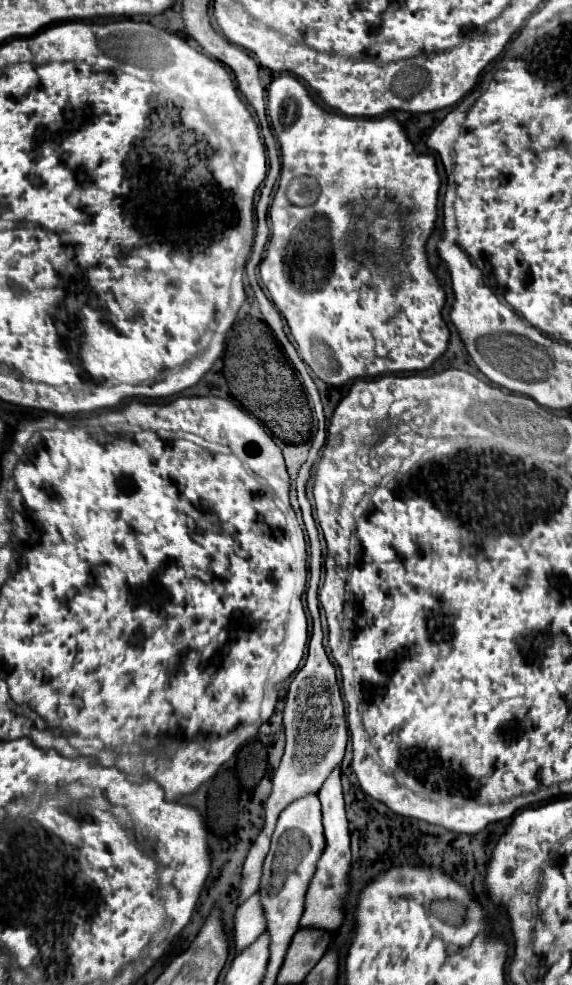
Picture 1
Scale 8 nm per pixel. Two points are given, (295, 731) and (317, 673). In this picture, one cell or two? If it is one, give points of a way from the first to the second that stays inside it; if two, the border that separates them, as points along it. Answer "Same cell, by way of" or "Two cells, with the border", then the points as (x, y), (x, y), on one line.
Same cell, by way of (294, 731), (302, 702)

